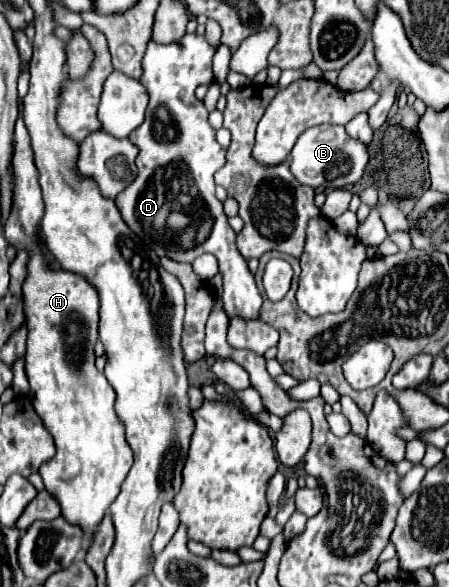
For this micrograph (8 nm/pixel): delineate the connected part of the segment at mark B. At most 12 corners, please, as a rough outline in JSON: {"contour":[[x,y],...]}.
{"contour":[[341,125],[301,133],[289,155],[301,185],[357,183],[367,147]]}

